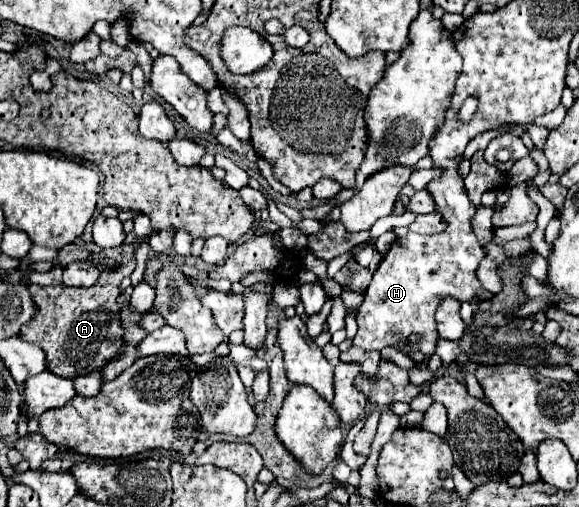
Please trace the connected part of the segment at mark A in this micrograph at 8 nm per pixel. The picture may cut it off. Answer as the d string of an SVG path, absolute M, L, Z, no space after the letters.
M135 258L121 264L114 273L102 273L94 287L36 287L34 299L38 305L36 321L22 325L22 339L38 343L46 353L48 371L62 377L88 375L102 369L106 363L120 357L124 343L124 331L120 321L118 289L125 277L130 277L136 268Z

